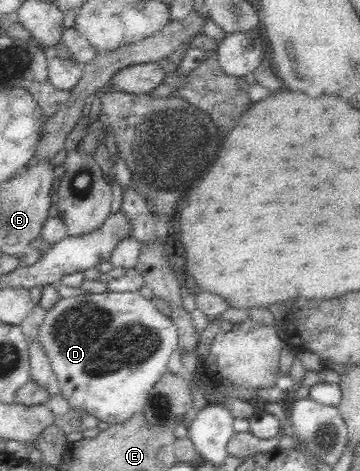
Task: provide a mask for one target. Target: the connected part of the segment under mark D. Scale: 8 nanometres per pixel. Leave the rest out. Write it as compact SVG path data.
M140 292L79 294L62 297L45 311L37 331L37 341L49 359L59 390L71 409L87 413L99 422L121 424L146 407L153 387L168 373L168 361L178 346L178 333L172 319L161 314L151 299Z

